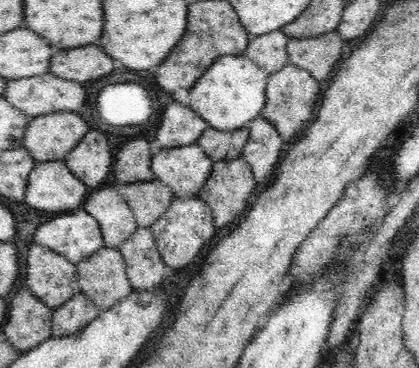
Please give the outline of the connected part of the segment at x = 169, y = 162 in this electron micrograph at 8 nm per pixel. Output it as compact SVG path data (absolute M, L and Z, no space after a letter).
M197 144L186 147L172 147L172 149L161 149L158 154L152 155L152 171L156 179L169 185L177 197L195 197L204 187L211 171L213 160L206 155L206 152Z

